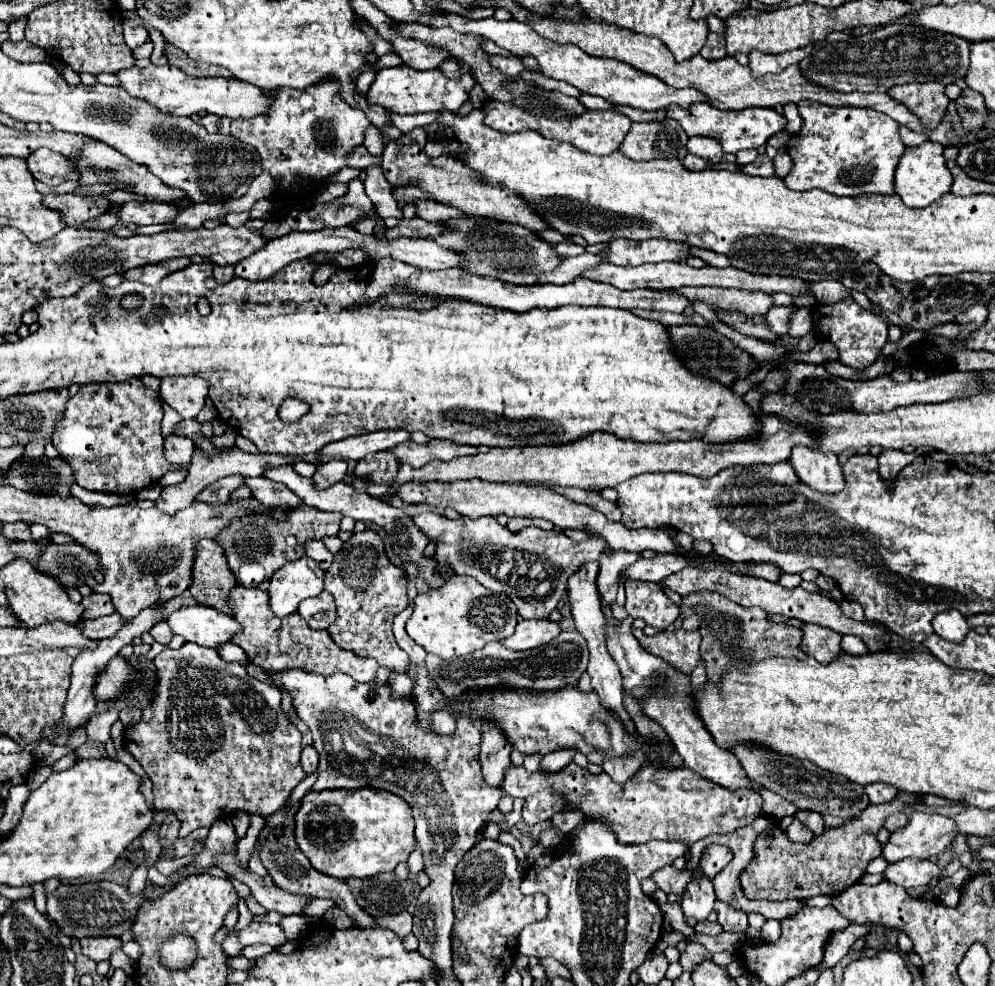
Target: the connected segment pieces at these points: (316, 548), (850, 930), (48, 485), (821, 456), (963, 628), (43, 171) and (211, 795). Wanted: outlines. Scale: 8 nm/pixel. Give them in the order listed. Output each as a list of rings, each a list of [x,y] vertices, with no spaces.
[[[309,541],[305,553],[307,553],[307,557],[315,559],[323,571],[327,571],[333,563],[333,555],[327,551],[327,547],[321,541]]]
[[[851,923],[847,929],[835,933],[835,935],[829,939],[829,945],[827,945],[827,949],[825,949],[825,961],[823,961],[817,969],[833,967],[839,959],[843,959],[843,957],[849,953],[853,941],[855,941],[857,937],[861,937],[861,935],[867,935],[871,927],[873,927],[873,925],[855,925],[855,923]]]
[[[21,457],[11,463],[7,475],[7,485],[13,485],[21,491],[31,491],[39,495],[59,495],[63,499],[71,497],[71,485],[75,481],[73,469],[63,457]]]
[[[797,445],[789,457],[789,463],[793,465],[799,481],[819,493],[839,493],[845,487],[843,471],[835,453],[813,451]]]
[[[955,609],[953,611],[945,611],[945,613],[939,613],[935,619],[933,619],[933,629],[939,637],[943,637],[945,641],[951,641],[951,643],[961,643],[967,633],[969,633],[969,625],[965,621],[965,617],[961,613],[957,613]]]
[[[37,149],[29,155],[29,171],[33,177],[45,185],[61,185],[65,179],[77,181],[73,165],[59,153],[51,149]]]
[[[185,643],[179,649],[163,649],[157,657],[155,657],[155,671],[157,677],[161,677],[161,685],[157,685],[157,697],[153,697],[153,703],[143,707],[143,717],[139,721],[139,725],[135,729],[127,729],[125,731],[125,749],[141,763],[141,767],[145,769],[145,773],[149,775],[149,779],[153,781],[153,795],[155,795],[155,811],[167,811],[171,809],[177,819],[181,821],[181,829],[179,829],[179,837],[187,837],[191,831],[199,829],[199,827],[209,827],[213,825],[215,817],[225,817],[231,811],[245,811],[249,815],[259,815],[265,821],[275,815],[277,811],[283,811],[287,807],[289,795],[291,791],[301,783],[301,779],[305,779],[305,771],[299,765],[299,755],[301,755],[301,733],[297,731],[297,727],[285,717],[283,709],[281,709],[281,691],[273,685],[261,683],[257,679],[251,679],[245,671],[243,665],[237,663],[227,663],[219,657],[219,653],[215,649],[209,647],[201,647],[197,643]]]

